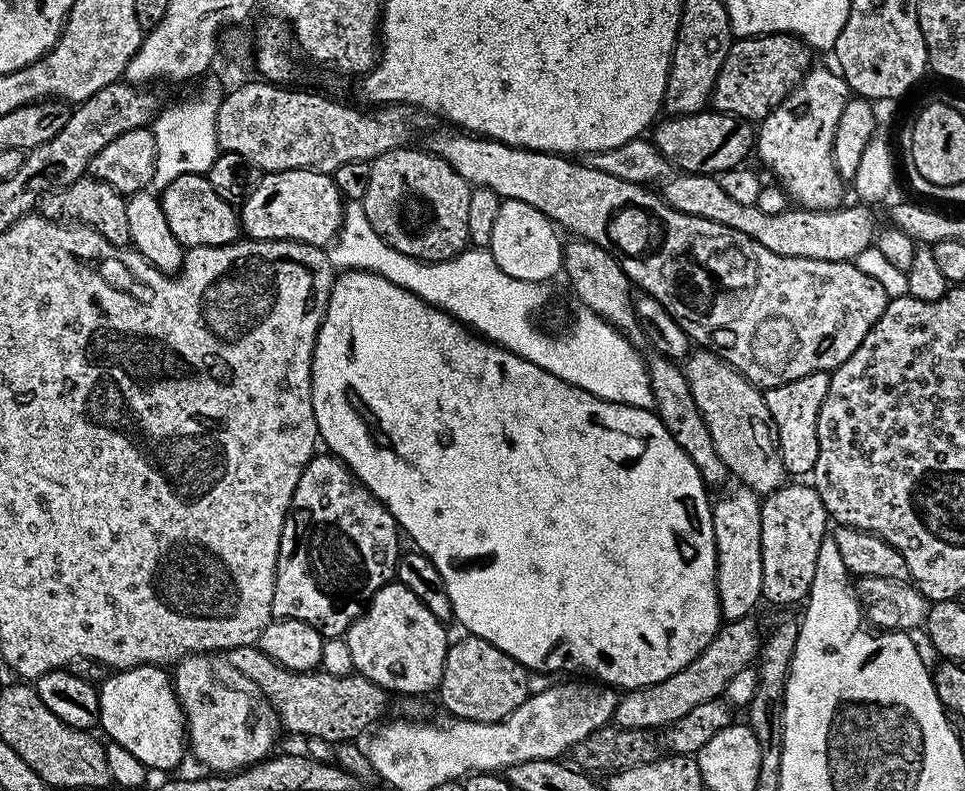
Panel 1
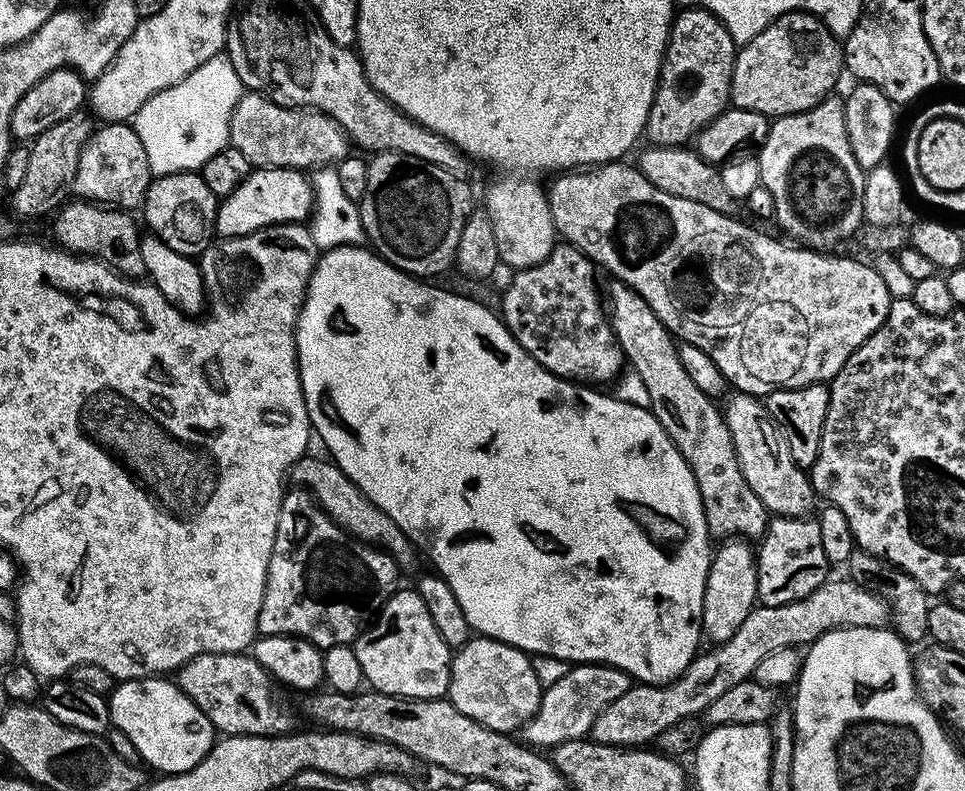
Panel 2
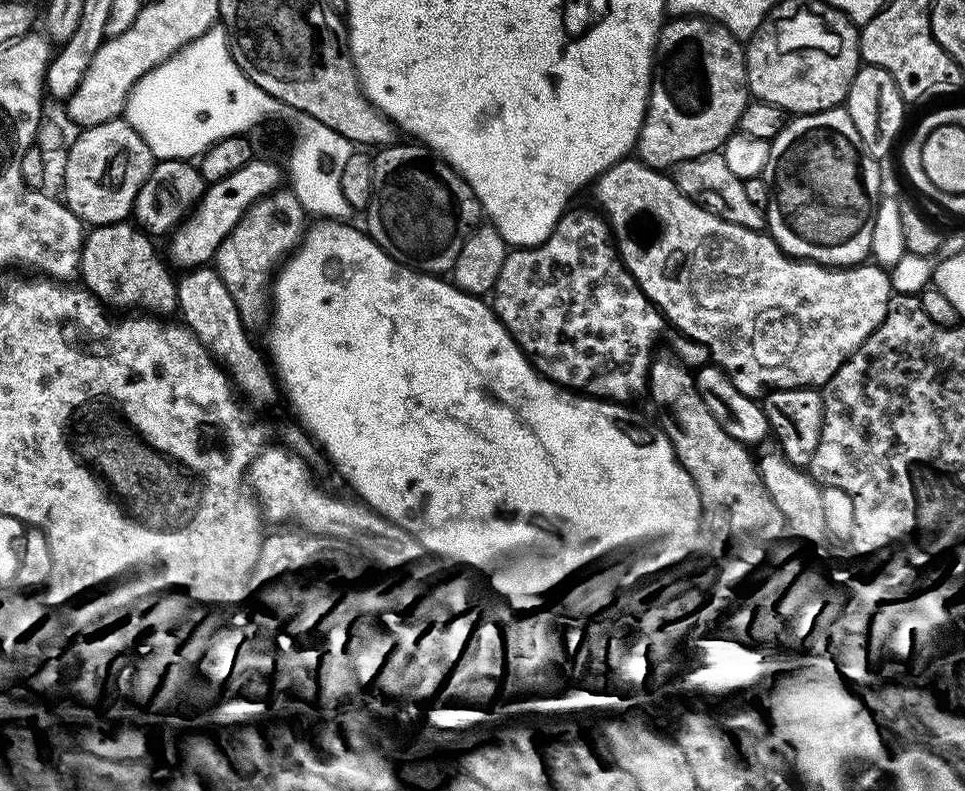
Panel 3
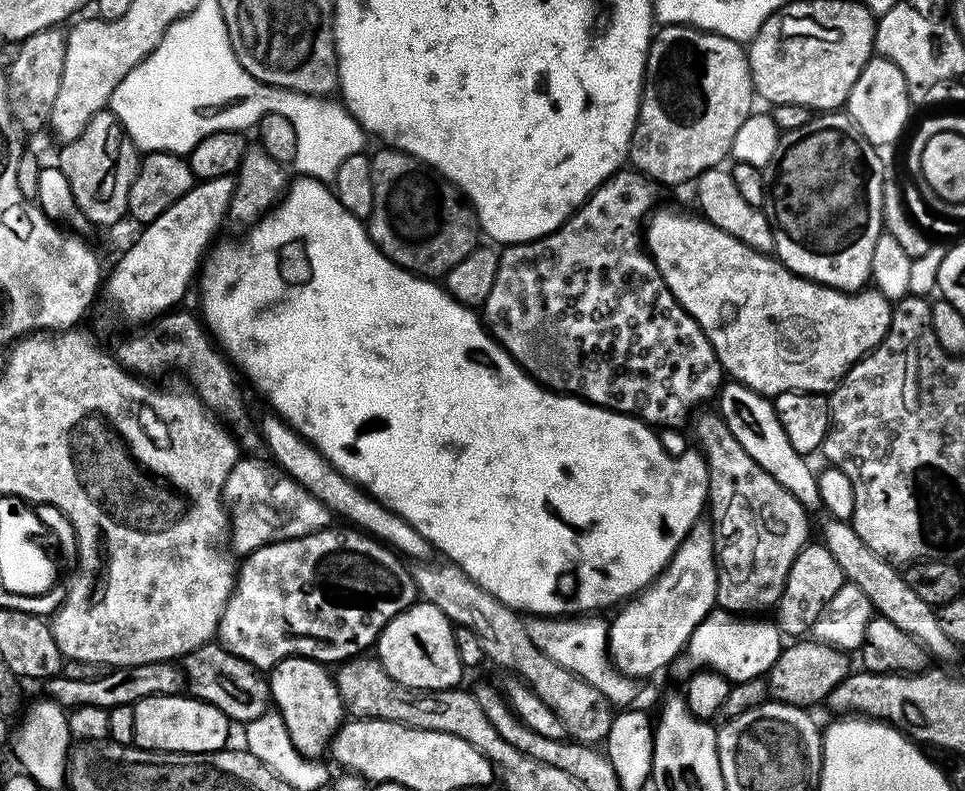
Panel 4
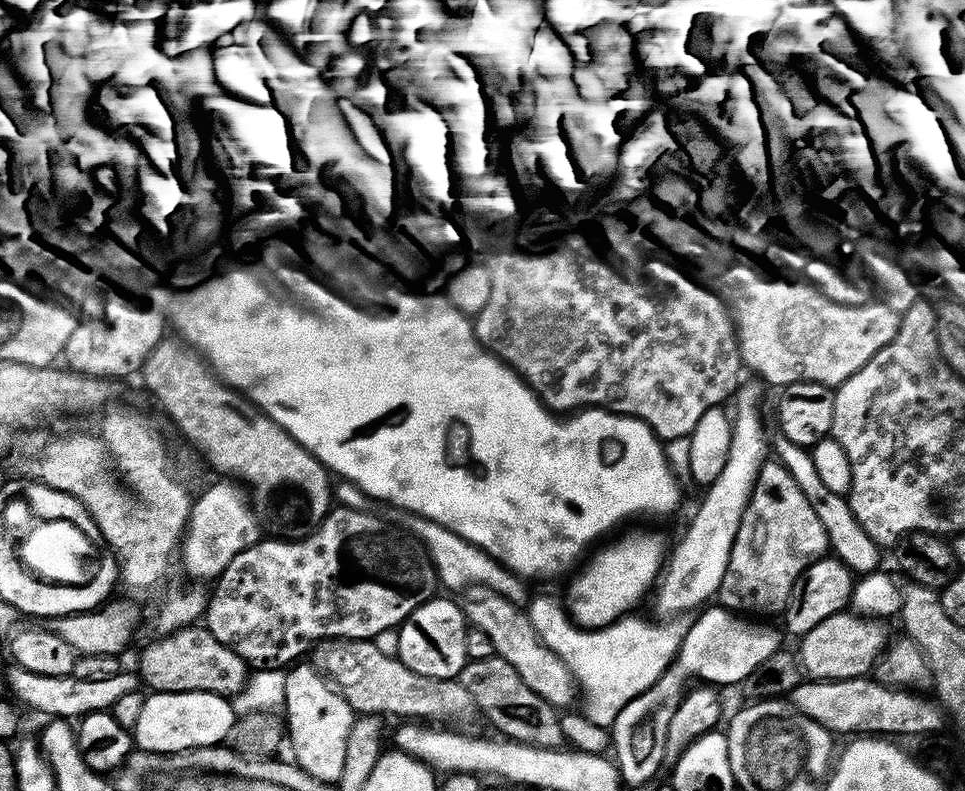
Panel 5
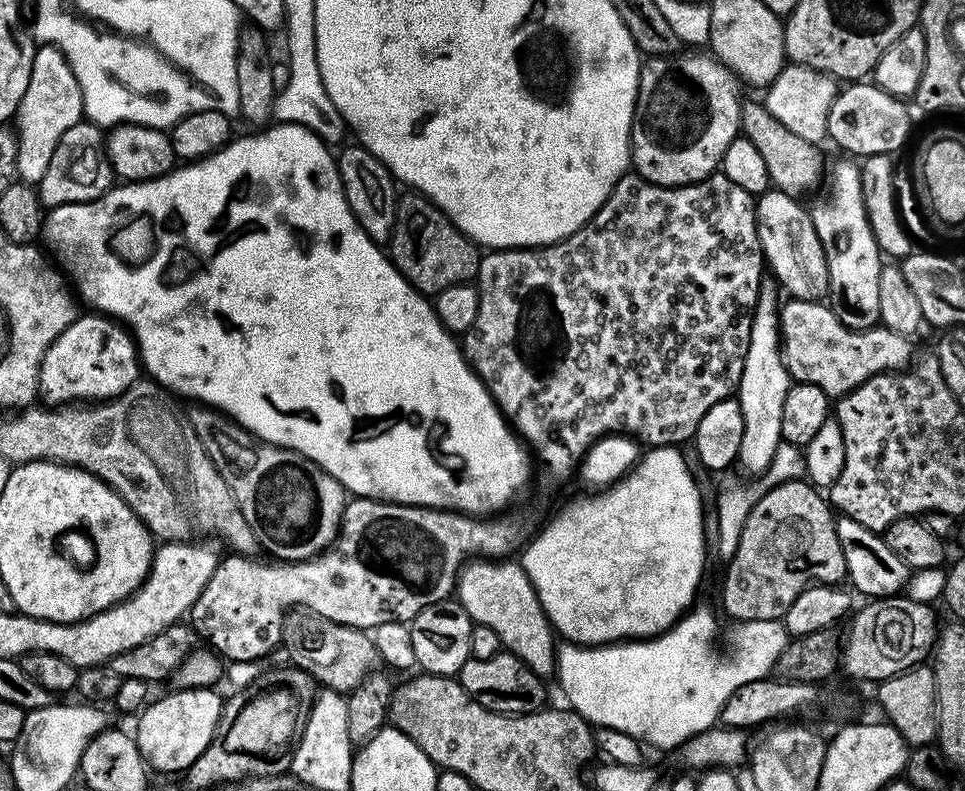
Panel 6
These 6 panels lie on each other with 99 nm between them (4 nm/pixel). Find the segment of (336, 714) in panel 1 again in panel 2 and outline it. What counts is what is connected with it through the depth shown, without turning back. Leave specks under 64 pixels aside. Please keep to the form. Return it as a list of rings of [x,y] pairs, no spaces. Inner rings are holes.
[[[243,652],[198,654],[187,660],[178,669],[174,676],[174,682],[196,703],[198,710],[202,710],[202,714],[206,714],[206,718],[210,718],[212,727],[216,729],[217,733],[224,736],[281,736],[293,731],[292,712],[276,697],[276,692],[272,689],[272,684],[274,685],[273,677],[250,654]]]

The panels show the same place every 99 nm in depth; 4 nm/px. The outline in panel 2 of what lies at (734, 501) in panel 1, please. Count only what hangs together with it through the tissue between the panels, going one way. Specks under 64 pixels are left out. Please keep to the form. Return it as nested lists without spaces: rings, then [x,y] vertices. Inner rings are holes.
[[[728,538],[712,553],[712,565],[706,578],[706,590],[702,594],[702,632],[713,641],[713,645],[726,642],[746,616],[757,607],[756,595],[756,554],[744,538]]]

